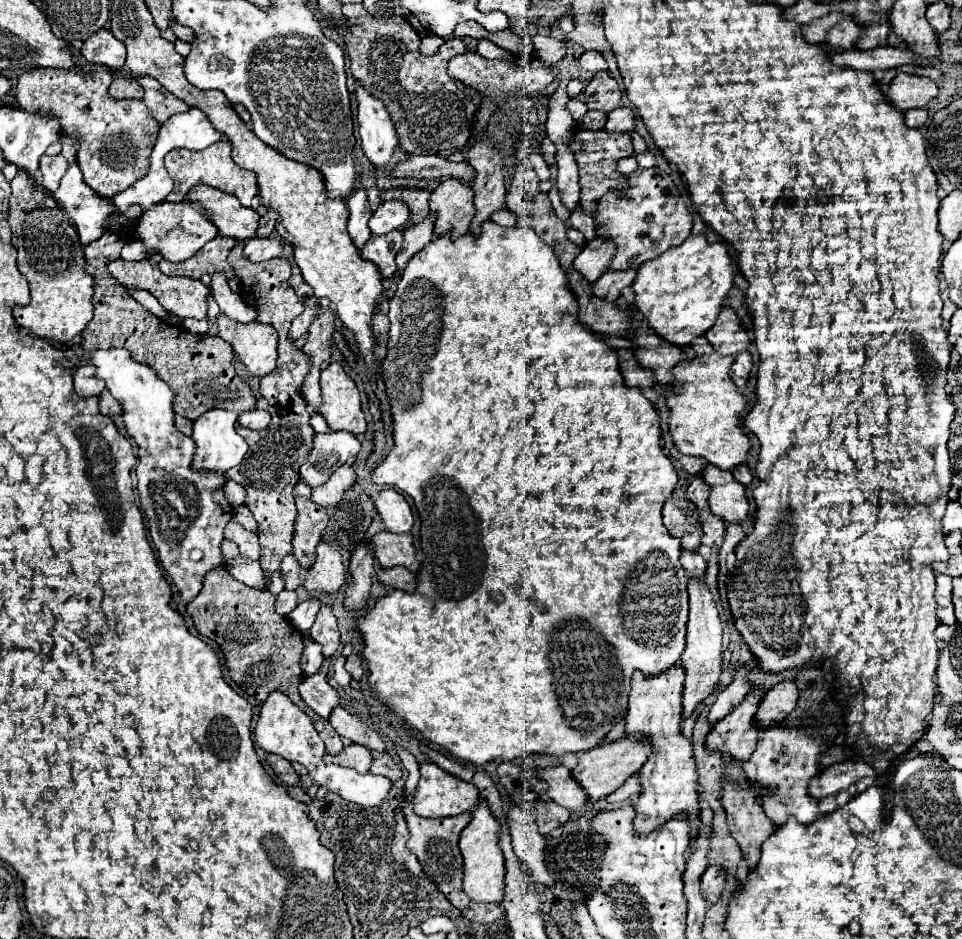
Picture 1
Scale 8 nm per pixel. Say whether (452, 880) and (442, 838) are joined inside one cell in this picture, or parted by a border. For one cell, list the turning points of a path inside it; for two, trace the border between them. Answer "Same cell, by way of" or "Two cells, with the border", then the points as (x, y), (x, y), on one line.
Same cell, by way of (447, 859)

